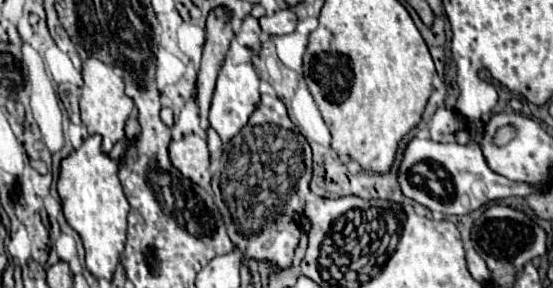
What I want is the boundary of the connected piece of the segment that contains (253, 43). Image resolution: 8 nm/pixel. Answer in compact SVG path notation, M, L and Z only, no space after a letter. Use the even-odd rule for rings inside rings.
M247 17L237 33L237 41L245 47L249 47L251 51L259 51L261 49L261 41L259 41L259 35L261 35L261 27L259 27L259 21L255 17Z

